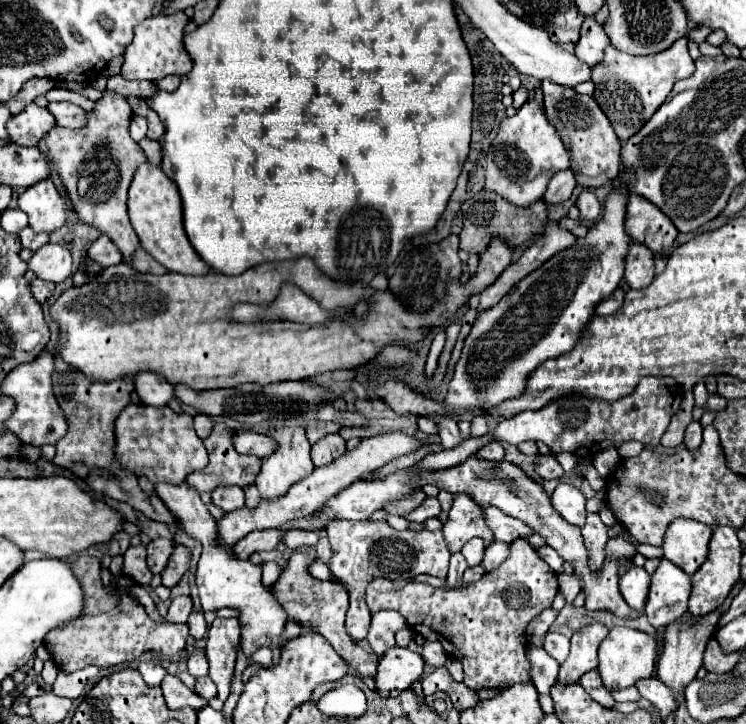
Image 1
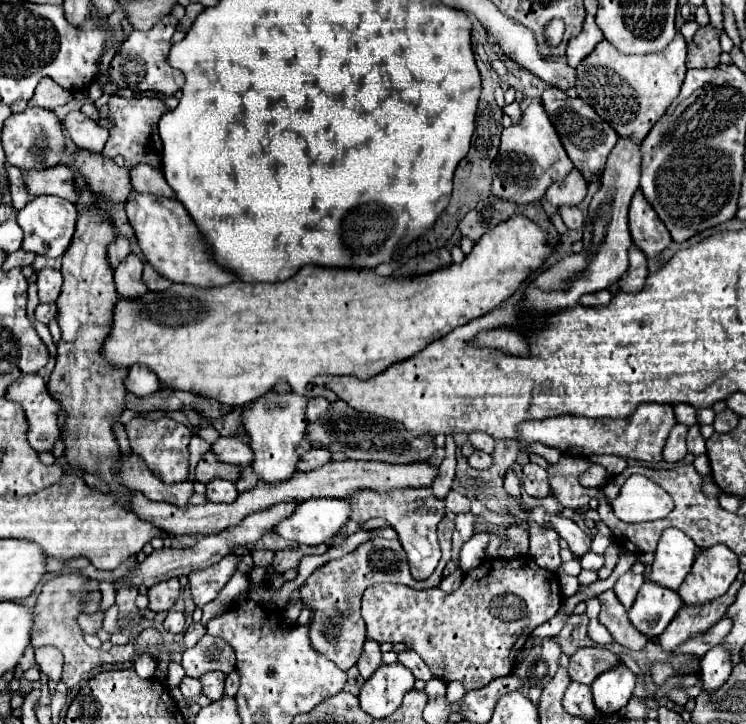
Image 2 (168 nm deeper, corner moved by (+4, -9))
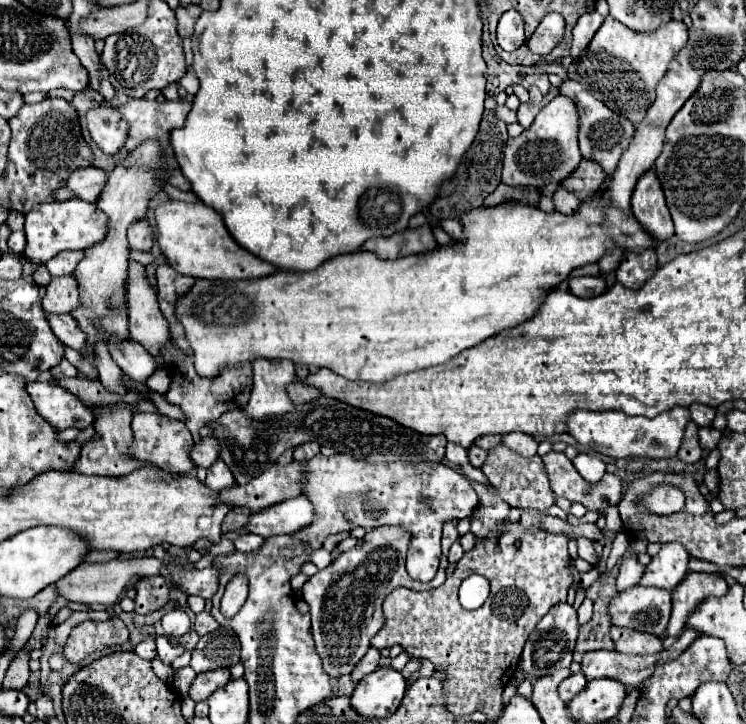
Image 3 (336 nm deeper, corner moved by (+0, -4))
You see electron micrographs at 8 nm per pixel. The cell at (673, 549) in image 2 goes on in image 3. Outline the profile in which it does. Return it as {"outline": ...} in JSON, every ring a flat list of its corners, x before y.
{"outline":[[666,542,662,544,660,552,652,558,652,562,646,566,640,584,674,590,686,578,688,562,690,554,680,542]]}

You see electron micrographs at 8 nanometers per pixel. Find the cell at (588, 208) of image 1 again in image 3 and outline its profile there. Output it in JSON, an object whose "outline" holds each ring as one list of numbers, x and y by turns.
{"outline":[[558,186,556,194,554,194,554,206,562,214,576,214,580,210,580,200,572,192]]}

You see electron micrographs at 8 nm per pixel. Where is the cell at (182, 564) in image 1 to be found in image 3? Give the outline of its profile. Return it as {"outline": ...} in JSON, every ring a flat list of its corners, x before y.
{"outline":[[156,576,156,578,142,578,136,584,136,612,138,614,150,614,156,612,160,608,164,608,164,604,170,600,170,590,172,584,168,578,164,576]]}

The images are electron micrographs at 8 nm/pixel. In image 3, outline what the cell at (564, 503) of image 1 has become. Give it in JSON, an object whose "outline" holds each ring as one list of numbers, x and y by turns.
{"outline":[[578,538,578,556,590,564,596,562,596,552,594,552,594,542,590,538]]}

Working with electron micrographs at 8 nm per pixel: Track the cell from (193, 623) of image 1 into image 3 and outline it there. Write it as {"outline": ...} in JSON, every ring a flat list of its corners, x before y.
{"outline":[[200,612,196,614,196,620,194,620,194,630,198,636,204,636,208,634,210,630,216,630,218,628,218,622,208,614,208,612]]}

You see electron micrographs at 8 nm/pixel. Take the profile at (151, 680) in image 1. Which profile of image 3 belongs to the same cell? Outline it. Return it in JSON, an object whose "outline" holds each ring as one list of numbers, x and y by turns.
{"outline":[[154,638,142,640,142,642,134,648,134,652,136,652,140,658,144,658,144,660,154,660,154,658,156,658,156,644,154,644]]}

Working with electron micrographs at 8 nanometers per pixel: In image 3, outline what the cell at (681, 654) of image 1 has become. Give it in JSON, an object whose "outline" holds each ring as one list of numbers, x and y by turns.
{"outline":[[690,572,684,582,676,588,676,602,672,600,672,616,668,624,668,636,676,638,684,630,688,616,710,596,722,598,728,592,728,584,724,578,712,578,712,574]]}

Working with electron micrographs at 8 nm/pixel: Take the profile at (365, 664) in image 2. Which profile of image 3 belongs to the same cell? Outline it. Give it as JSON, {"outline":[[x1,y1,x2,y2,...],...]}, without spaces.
{"outline":[[370,648,368,654,352,670,352,680,360,682,366,674,370,674,370,672,374,672,378,668,378,662,380,662,380,650,378,648]]}

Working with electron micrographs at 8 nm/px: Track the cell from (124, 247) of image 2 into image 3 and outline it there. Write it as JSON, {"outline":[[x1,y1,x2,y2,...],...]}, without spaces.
{"outline":[[140,220,128,228,128,250,148,252,152,248,152,228,146,220]]}

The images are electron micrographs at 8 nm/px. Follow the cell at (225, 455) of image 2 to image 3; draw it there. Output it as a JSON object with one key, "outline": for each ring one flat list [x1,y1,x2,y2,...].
{"outline":[[204,438,200,444,192,448,192,462,202,468,210,468,220,458,220,442,218,438]]}

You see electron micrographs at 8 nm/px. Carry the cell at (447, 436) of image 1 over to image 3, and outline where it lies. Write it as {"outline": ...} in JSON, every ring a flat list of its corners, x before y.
{"outline":[[512,432,512,434,504,434,500,440,502,446,508,446,512,452,524,456,524,458,532,458,536,454,538,442,534,438,530,438,528,434,520,434,520,432]]}

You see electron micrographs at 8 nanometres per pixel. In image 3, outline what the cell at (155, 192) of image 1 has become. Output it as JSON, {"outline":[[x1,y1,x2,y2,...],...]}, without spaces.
{"outline":[[168,200,156,206,156,226,158,226,158,246,166,256,168,264,192,278,208,278,208,280,250,280,274,274,276,268,254,254,240,248,232,236,228,234,222,216,206,206,204,202,176,202]]}

